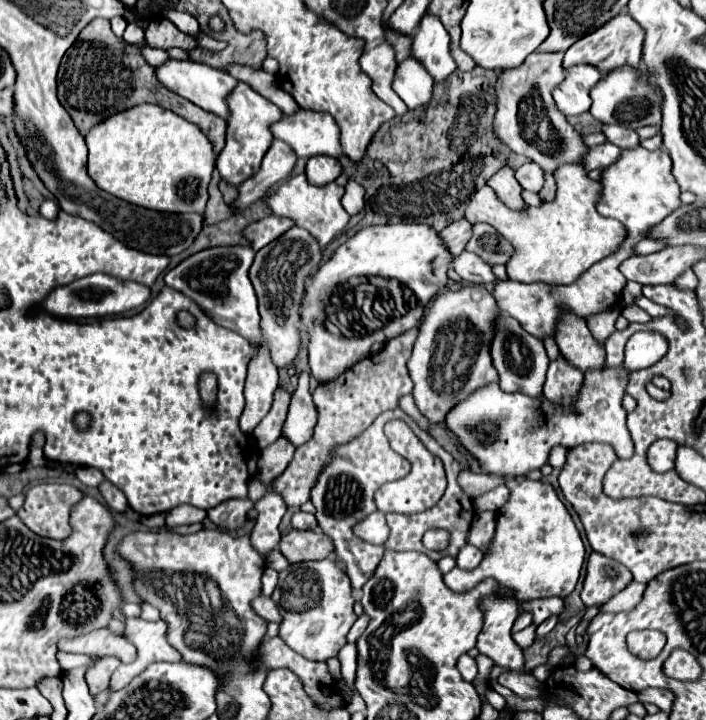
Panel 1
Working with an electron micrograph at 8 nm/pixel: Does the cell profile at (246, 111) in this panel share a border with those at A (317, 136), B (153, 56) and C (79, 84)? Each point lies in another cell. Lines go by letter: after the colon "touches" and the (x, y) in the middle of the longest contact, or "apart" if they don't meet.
A: touches (274, 123)
B: apart
C: touches (225, 137)

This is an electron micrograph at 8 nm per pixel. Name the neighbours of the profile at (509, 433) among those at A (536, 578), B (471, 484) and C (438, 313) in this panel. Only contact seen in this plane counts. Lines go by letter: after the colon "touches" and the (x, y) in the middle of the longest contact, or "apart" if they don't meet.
A: touches (516, 476)
B: touches (496, 474)
C: touches (467, 397)

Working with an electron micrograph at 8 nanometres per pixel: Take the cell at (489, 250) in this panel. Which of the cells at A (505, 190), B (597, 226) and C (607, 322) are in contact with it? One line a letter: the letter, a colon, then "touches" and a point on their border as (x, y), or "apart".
A: apart
B: touches (500, 236)
C: apart

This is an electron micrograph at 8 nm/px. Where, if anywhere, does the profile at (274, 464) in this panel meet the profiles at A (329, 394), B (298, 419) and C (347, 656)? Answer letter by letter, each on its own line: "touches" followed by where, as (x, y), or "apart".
A: touches (285, 468)
B: touches (288, 440)
C: apart

